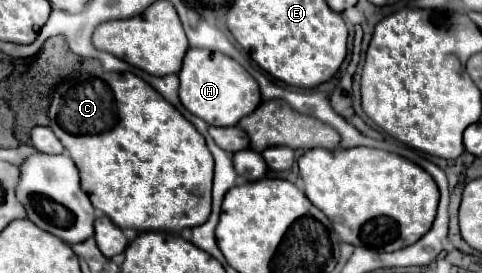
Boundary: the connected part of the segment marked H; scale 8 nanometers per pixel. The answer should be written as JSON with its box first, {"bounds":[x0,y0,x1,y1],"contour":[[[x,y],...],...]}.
{"bounds":[179,48,261,126],"contour":[[[189,48],[179,70],[181,104],[211,126],[235,126],[245,114],[251,114],[261,104],[259,86],[253,76],[233,58],[221,52]]]}

